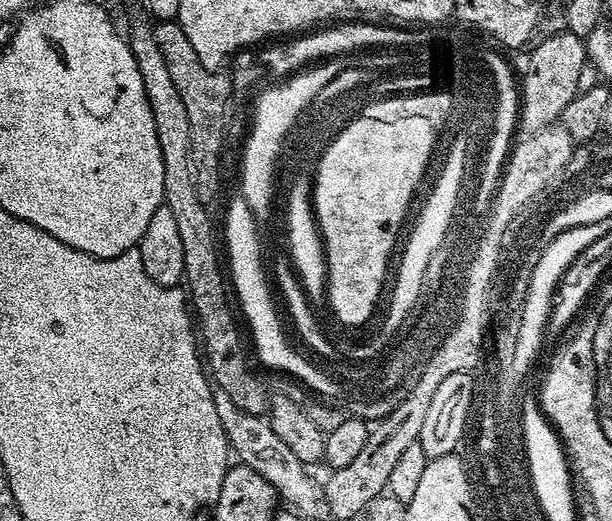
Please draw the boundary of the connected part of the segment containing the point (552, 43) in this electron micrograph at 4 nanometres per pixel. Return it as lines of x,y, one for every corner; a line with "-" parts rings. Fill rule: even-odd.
564,31
553,34
549,38
539,40
536,48
531,52
531,61
527,64
527,73
521,78
521,115
518,117
518,127
524,128
524,133
534,134
543,132
552,127
562,117
565,106
573,102
573,98
581,91
583,80
583,67
588,67
587,46
584,37

